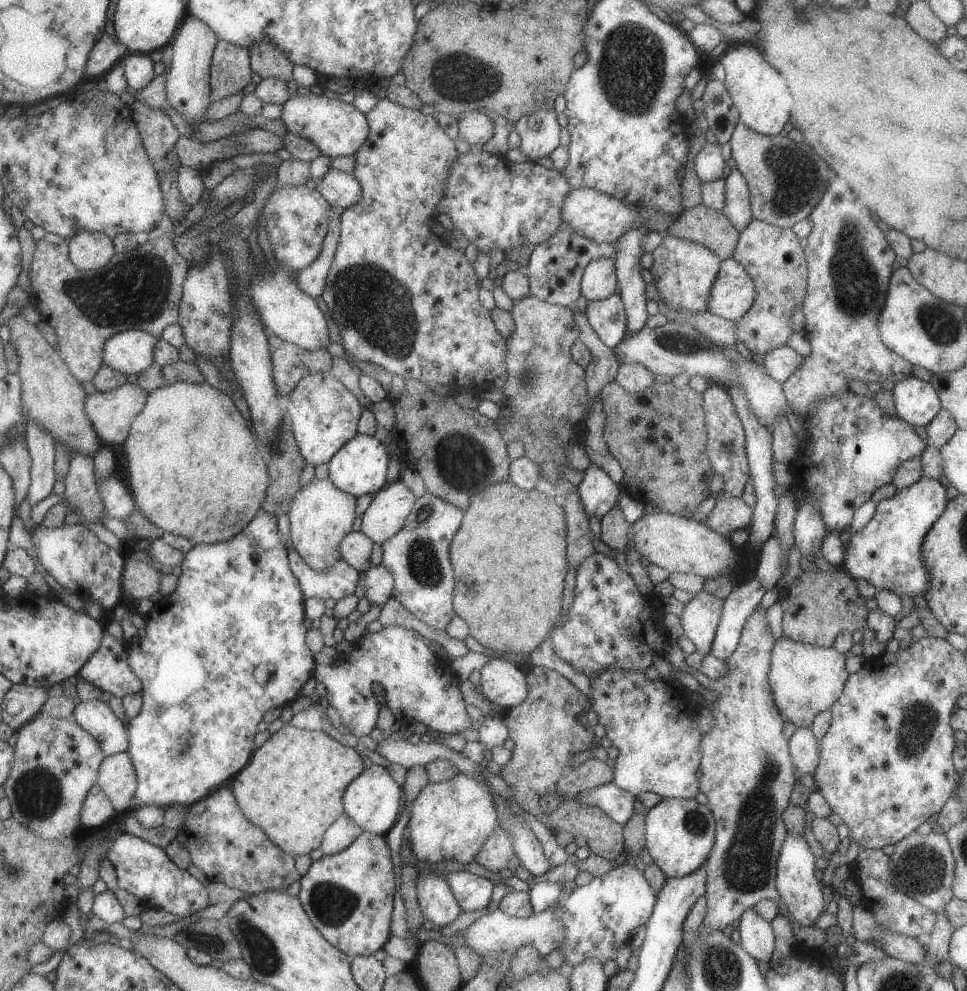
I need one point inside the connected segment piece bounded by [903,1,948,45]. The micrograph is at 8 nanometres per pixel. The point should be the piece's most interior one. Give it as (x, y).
(919, 16)

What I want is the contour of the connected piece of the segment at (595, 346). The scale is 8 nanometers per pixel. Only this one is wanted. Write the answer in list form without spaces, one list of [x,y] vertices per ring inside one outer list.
[[[576,303],[567,307],[578,328],[578,339],[590,352],[591,360],[584,368],[584,379],[588,390],[588,408],[591,410],[592,400],[597,398],[602,386],[610,383],[619,368],[615,353],[604,342],[598,339],[594,330],[589,326],[585,313],[577,308]]]

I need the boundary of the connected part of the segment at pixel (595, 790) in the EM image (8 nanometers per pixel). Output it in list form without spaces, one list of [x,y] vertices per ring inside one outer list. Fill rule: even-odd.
[[[613,781],[578,792],[574,798],[581,806],[593,806],[602,810],[611,820],[622,824],[631,818],[635,797],[619,788]]]

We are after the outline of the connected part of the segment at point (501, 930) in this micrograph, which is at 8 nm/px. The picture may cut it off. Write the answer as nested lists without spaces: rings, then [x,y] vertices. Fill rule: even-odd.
[[[558,904],[542,910],[538,913],[531,913],[528,917],[514,917],[496,909],[487,914],[481,914],[480,918],[473,921],[469,926],[460,931],[464,945],[470,948],[477,956],[482,957],[487,953],[498,953],[499,951],[512,952],[523,945],[534,946],[541,957],[549,954],[555,949],[558,942],[564,937],[564,928],[554,917],[554,910]]]

